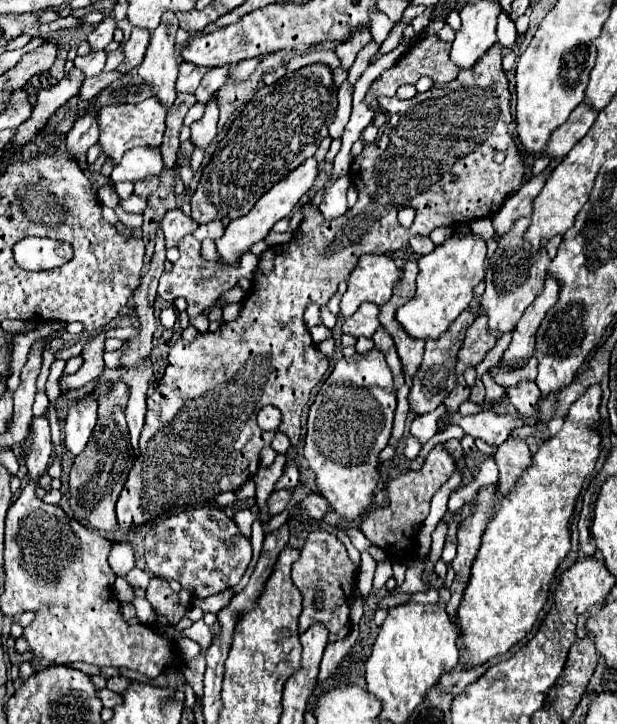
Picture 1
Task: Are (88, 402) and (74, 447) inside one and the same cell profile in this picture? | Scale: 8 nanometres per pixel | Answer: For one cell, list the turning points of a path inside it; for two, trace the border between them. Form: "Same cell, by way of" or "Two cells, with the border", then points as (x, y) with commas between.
Same cell, by way of (79, 438)

